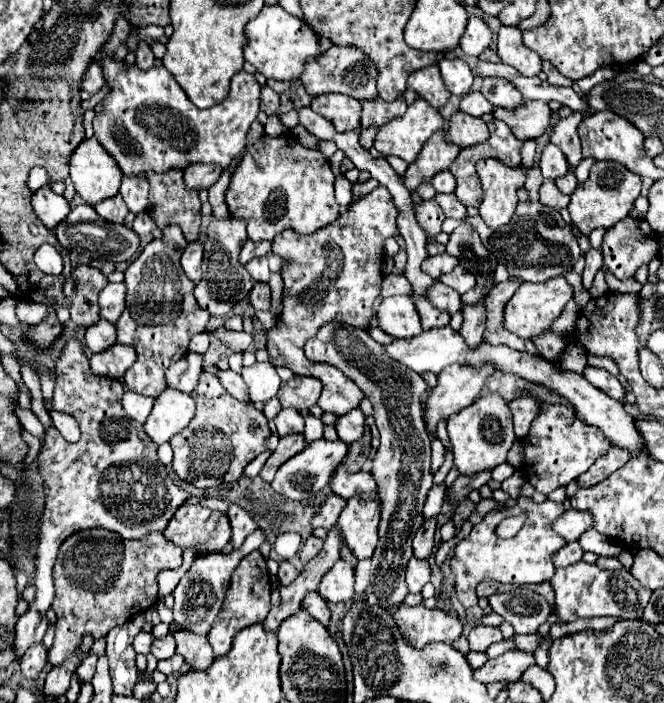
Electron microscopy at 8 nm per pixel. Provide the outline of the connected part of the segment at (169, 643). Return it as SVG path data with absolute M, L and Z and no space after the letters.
M167 634L165 638L155 638L153 644L151 644L151 654L157 658L157 660L165 660L165 658L171 658L175 654L175 640L171 634Z

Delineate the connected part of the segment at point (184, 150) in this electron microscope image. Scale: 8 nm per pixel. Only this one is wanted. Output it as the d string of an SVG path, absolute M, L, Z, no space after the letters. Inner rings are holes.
M103 58L103 74L105 74L105 80L113 86L113 92L101 104L95 106L97 114L93 120L93 128L99 142L117 160L119 168L125 174L135 174L135 172L143 174L151 170L151 150L171 150L169 158L165 158L169 162L167 164L169 168L185 168L191 162L201 162L205 156L203 150L217 150L217 164L223 168L229 168L231 160L243 150L247 130L259 114L261 86L257 84L253 74L247 74L243 70L233 76L229 96L207 110L195 108L195 104L187 100L185 92L179 88L171 72L167 72L163 66L143 72L137 66L125 66L123 62L115 62L113 58Z

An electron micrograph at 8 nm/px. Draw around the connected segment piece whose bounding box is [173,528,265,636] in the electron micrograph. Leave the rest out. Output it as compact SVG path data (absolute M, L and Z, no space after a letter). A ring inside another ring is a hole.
M257 528L247 540L245 544L239 548L239 550L233 550L229 554L211 554L211 556L203 556L199 560L195 560L191 564L191 568L183 574L179 586L173 590L173 596L175 596L175 606L173 606L173 614L175 614L175 624L179 624L183 630L189 630L193 634L199 634L199 636L205 636L217 614L221 612L223 608L223 602L225 602L225 592L229 588L229 578L231 578L231 572L235 570L235 566L239 564L239 560L243 556L247 556L249 552L257 550L261 546L261 542L265 540L265 534Z

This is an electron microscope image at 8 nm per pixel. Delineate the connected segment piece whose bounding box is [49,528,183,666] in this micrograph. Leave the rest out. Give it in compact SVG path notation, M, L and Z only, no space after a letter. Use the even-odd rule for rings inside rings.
M103 528L81 530L71 534L59 548L57 562L53 566L53 582L55 582L55 600L53 610L57 614L55 626L55 642L49 650L49 664L63 664L83 642L83 636L103 638L115 626L125 624L135 612L147 610L157 604L157 574L165 568L179 568L183 564L183 550L169 540L163 540L161 532L151 532L141 540L123 540L119 534Z

